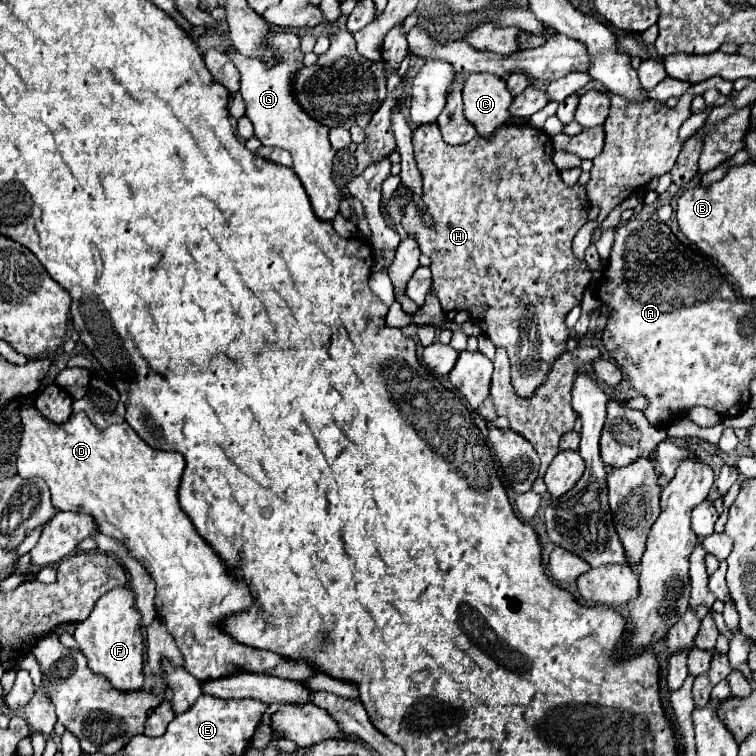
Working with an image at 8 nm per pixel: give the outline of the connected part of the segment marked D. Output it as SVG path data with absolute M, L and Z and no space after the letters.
M21 406L21 424L23 432L17 450L17 474L25 478L37 474L39 478L43 478L51 490L51 498L57 510L89 512L103 534L121 540L127 546L129 554L147 566L149 574L157 582L157 614L163 618L171 636L175 638L177 648L181 650L185 660L183 668L189 674L203 682L235 672L265 672L285 662L285 658L281 658L279 654L259 652L257 648L235 642L219 628L221 618L249 608L251 596L241 582L231 580L231 576L223 568L223 560L197 534L189 516L181 510L177 490L185 468L185 458L179 452L161 452L147 446L127 422L99 430L83 412L73 412L67 422L55 424L43 420L43 416L33 406Z

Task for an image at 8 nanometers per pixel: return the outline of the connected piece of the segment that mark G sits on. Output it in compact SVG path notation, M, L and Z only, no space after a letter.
M271 32L269 44L273 48L277 48L279 56L281 56L281 62L271 70L267 70L259 58L247 58L243 54L231 52L233 46L229 44L227 38L223 38L223 40L225 40L225 54L231 58L231 62L241 72L241 96L247 102L247 118L255 126L255 138L259 138L263 146L283 148L283 150L291 152L293 172L299 176L301 184L305 186L305 192L309 196L315 216L319 220L333 222L335 216L339 214L341 198L345 198L349 192L341 190L331 176L333 158L335 158L337 150L333 150L329 144L329 128L319 124L311 116L307 116L291 92L291 78L293 78L295 70L299 70L303 66L303 52L299 50L299 36Z

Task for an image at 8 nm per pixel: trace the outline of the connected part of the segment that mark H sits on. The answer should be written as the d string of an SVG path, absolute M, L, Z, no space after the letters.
M429 124L429 126L419 126L415 132L413 132L413 148L415 148L415 160L417 160L417 166L423 174L423 202L427 204L427 214L433 218L433 226L427 226L423 224L421 216L419 216L419 210L411 198L411 192L403 186L399 186L409 204L407 204L407 210L405 210L405 216L401 220L403 228L409 232L409 234L415 234L417 240L419 240L419 246L421 246L421 252L425 256L431 258L431 272L433 272L433 288L435 288L435 294L439 296L441 300L441 306L449 312L449 310L467 310L473 318L473 322L483 330L483 334L495 344L495 346L503 346L509 354L509 362L511 362L511 386L515 388L515 394L517 396L533 396L535 394L535 388L539 388L539 384L543 384L547 372L551 370L551 364L555 364L555 360L567 352L567 340L569 340L569 330L565 326L565 316L569 314L571 308L579 306L581 304L581 298L583 298L583 292L587 290L593 274L591 274L591 268L587 266L585 260L579 260L575 258L573 250L571 250L571 242L577 234L577 230L589 222L587 214L589 214L589 200L587 200L587 192L585 192L585 186L581 184L575 184L575 186L567 186L561 176L559 176L559 170L555 168L551 156L553 156L553 142L551 138L545 134L545 130L537 130L529 124L523 124L523 126L517 126L517 124L505 124L501 126L493 138L481 138L481 136L475 136L469 144L463 144L463 146L449 146L443 142L441 138L441 132L439 132L439 126L437 124Z

